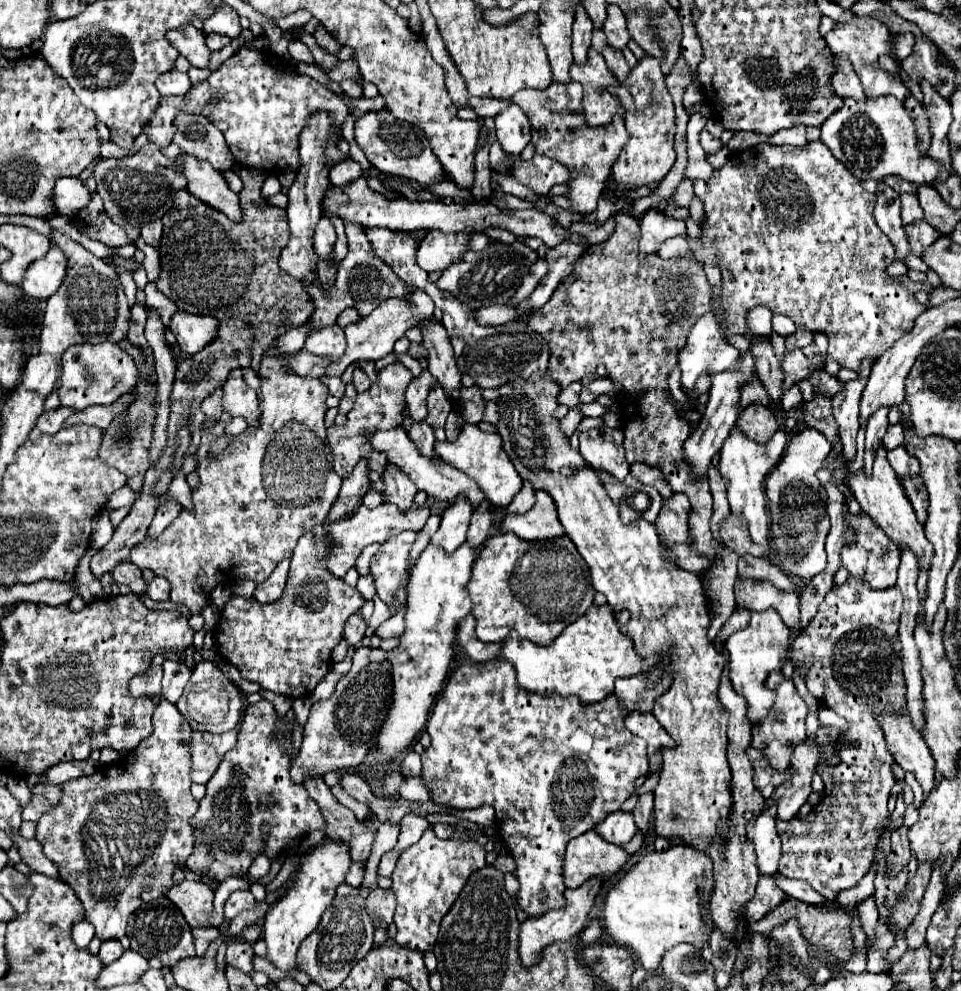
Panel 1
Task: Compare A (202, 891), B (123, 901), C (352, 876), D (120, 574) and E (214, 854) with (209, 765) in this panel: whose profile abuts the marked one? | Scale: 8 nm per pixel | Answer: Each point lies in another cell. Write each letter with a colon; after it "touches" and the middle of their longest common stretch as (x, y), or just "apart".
A: apart
B: touches (191, 758)
C: apart
D: apart
E: touches (224, 756)

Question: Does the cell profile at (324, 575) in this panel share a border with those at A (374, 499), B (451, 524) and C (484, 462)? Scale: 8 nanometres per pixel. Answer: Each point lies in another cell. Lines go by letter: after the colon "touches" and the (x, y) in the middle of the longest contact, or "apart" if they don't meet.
A: touches (364, 495)
B: apart
C: apart

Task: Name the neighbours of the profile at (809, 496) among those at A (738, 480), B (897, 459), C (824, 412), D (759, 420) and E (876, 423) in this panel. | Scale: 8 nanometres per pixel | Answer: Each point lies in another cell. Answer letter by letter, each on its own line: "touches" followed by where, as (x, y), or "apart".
A: touches (766, 498)
B: apart
C: touches (820, 433)
D: apart
E: apart

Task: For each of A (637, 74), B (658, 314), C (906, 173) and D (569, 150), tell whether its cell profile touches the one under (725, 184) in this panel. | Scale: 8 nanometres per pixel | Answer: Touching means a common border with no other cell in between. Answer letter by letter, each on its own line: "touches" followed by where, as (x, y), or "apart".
A: apart
B: touches (699, 260)
C: touches (838, 160)
D: apart

